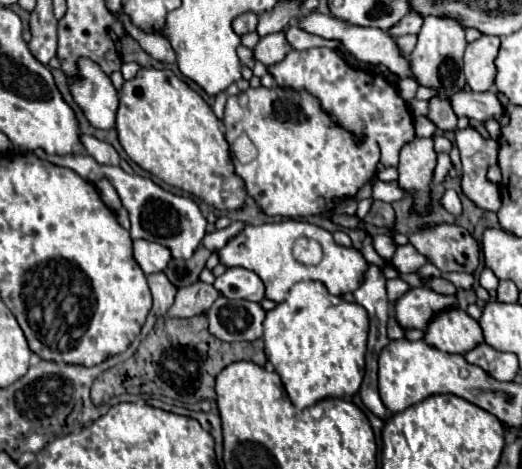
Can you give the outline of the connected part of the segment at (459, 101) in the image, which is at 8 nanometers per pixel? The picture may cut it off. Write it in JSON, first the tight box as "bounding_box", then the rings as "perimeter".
{"bounding_box":[450,90,506,120],"perimeter":[[[462,90],[458,94],[454,94],[450,98],[450,102],[454,104],[454,112],[458,112],[458,116],[468,116],[474,120],[502,120],[506,108],[502,106],[502,102],[498,100],[496,92],[488,90],[488,92],[468,92]]]}

